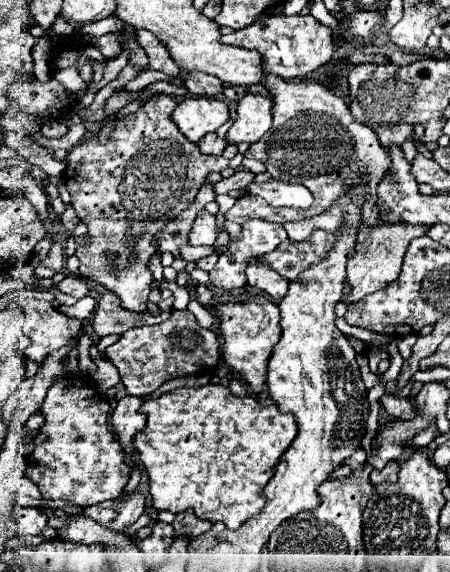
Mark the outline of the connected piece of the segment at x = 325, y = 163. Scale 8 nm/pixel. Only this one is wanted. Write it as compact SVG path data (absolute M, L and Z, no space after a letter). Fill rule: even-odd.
M265 74L263 86L269 90L273 100L273 126L261 138L261 142L249 146L245 156L263 162L273 180L305 184L311 190L315 202L305 210L271 208L259 196L243 196L225 214L225 218L240 225L251 218L265 218L271 222L295 222L295 218L305 220L329 210L333 202L345 196L361 176L365 190L369 194L361 208L361 224L375 226L381 216L381 208L377 204L377 186L389 172L391 160L389 154L381 146L377 146L377 136L373 136L373 130L353 120L345 100L335 96L329 88L317 82L307 82L307 80L287 82L279 76ZM273 146L283 146L283 148L273 148Z

